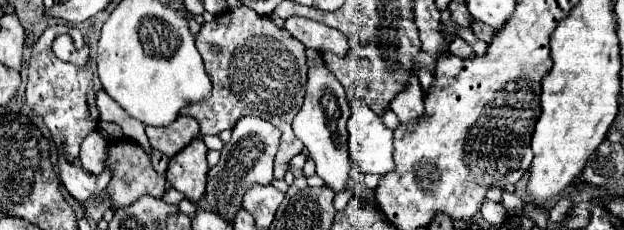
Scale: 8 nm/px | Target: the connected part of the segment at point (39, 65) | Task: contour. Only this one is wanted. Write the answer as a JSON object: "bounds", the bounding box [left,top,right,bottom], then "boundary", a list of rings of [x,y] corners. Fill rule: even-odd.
{"bounds":[26,24,100,162],"boundary":[[[64,24],[48,26],[32,50],[32,58],[30,58],[30,66],[28,66],[26,104],[32,108],[32,112],[36,112],[42,118],[42,122],[46,124],[46,128],[52,134],[56,148],[60,150],[60,154],[62,156],[66,154],[66,160],[74,162],[78,158],[82,140],[90,132],[96,130],[100,118],[98,118],[98,108],[96,108],[96,92],[92,86],[92,70],[90,68],[80,70],[70,62],[62,62],[52,52],[52,42],[60,34],[72,36],[76,48],[84,46],[84,38],[78,28],[64,26]]]}

